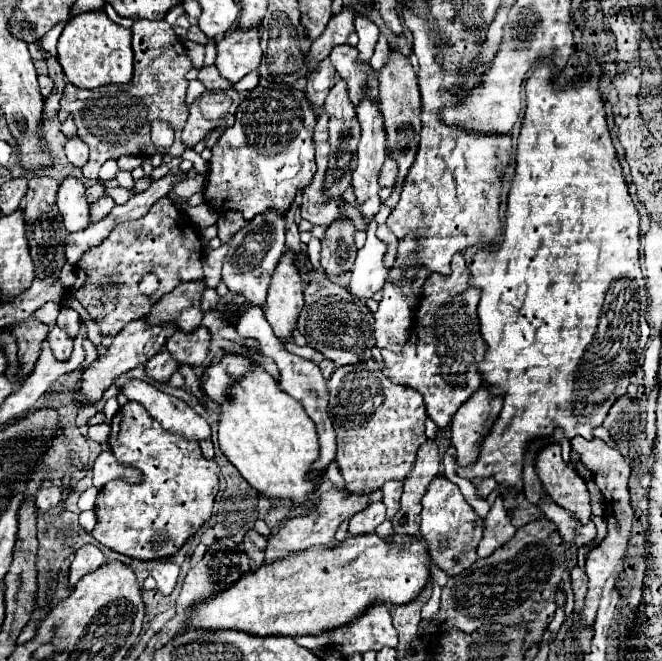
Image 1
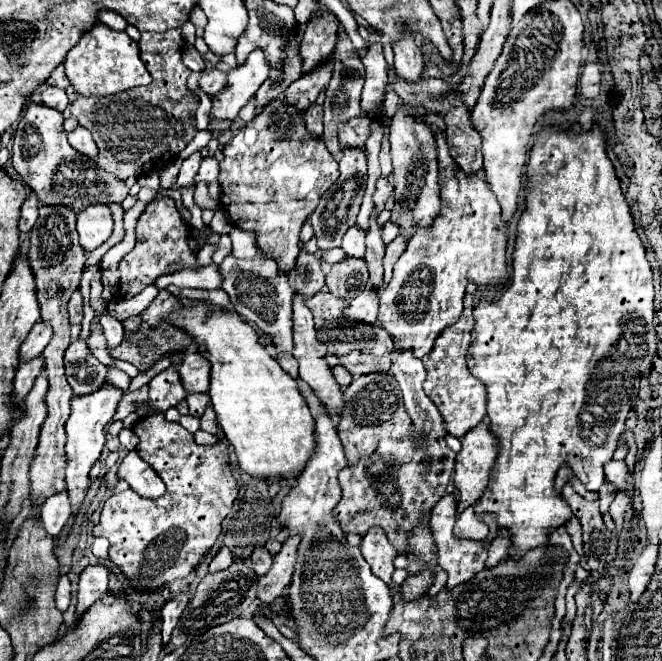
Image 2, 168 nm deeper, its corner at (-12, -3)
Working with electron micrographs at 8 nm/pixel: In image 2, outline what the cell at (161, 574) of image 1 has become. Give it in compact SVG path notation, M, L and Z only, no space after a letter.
M176 593L162 607L162 643L170 641L170 633L172 633L174 625L178 623L178 619L180 619L186 603L188 603L188 595L186 593Z

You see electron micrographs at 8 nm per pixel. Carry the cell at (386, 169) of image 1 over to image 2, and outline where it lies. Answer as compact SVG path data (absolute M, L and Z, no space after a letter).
M380 177L376 183L376 193L374 193L374 207L378 213L384 209L384 203L392 193L394 193L392 177Z

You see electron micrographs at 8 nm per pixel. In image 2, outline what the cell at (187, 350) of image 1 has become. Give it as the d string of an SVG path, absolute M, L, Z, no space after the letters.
M196 351L196 353L186 353L182 357L182 363L178 367L182 383L186 391L190 393L206 393L210 387L210 361Z

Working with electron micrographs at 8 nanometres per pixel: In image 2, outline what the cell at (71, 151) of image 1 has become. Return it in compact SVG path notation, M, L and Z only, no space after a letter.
M76 127L76 129L68 135L68 141L70 141L70 145L72 145L78 153L86 155L88 159L94 161L94 159L98 157L98 147L96 147L92 135L88 133L88 129L84 129L84 127Z

